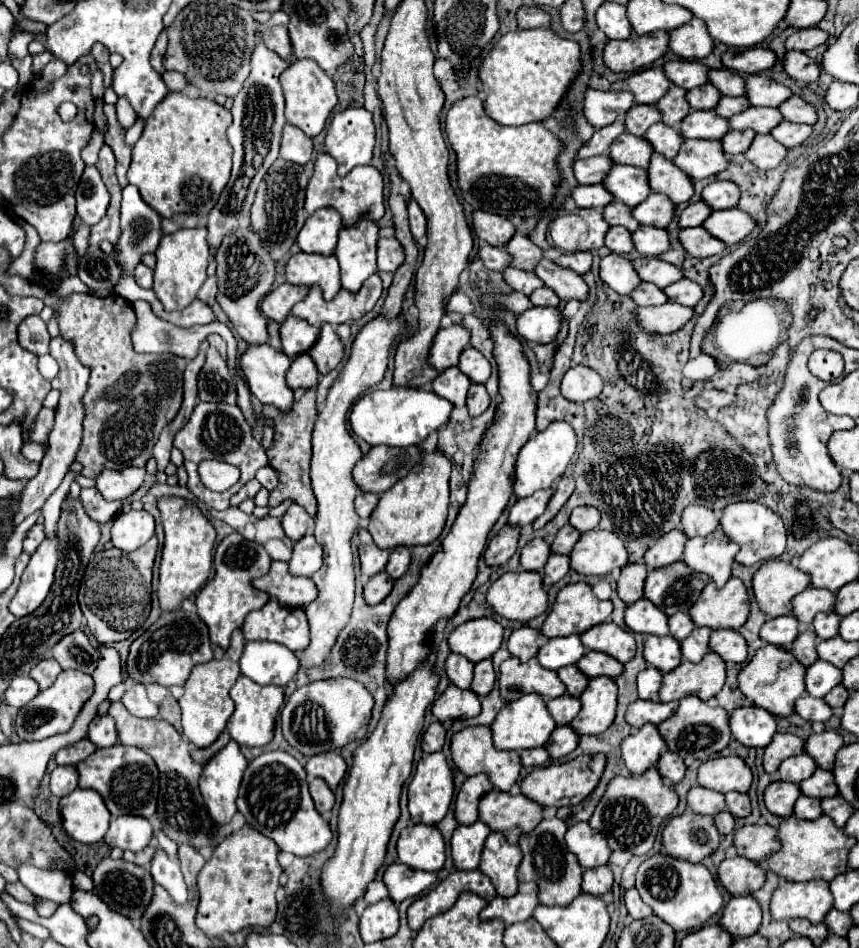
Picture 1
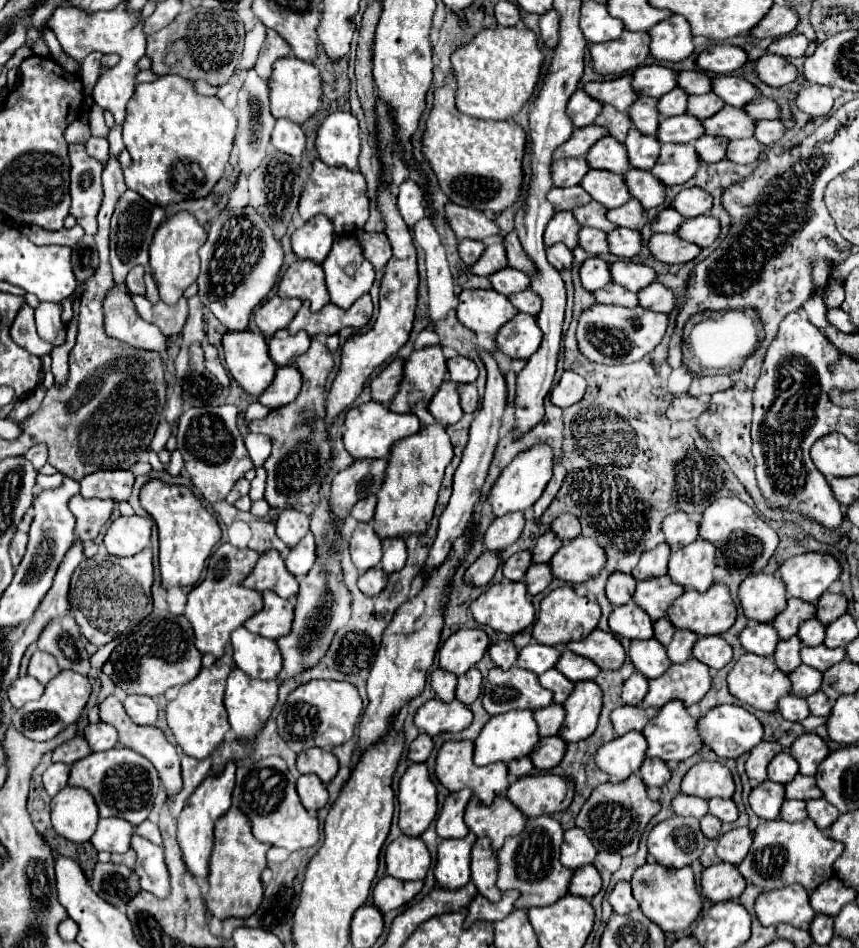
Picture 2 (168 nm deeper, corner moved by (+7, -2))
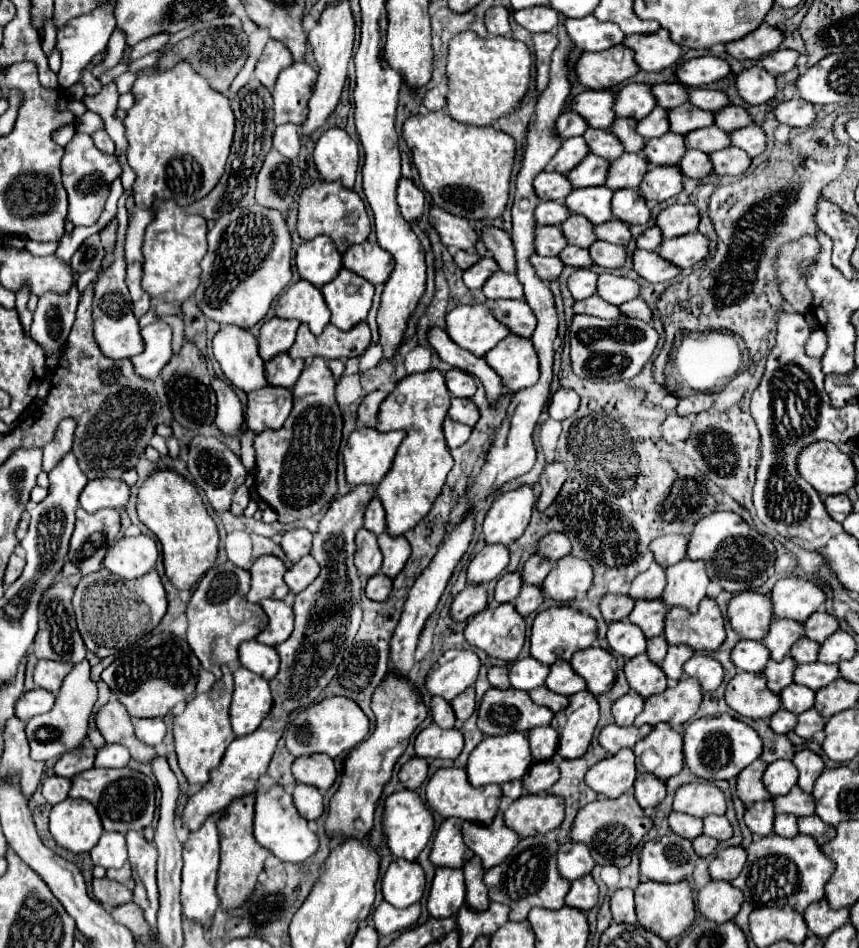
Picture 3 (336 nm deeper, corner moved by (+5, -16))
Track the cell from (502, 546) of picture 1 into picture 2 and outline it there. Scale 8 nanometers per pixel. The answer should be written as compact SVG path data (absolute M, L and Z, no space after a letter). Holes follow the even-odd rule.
M483 552L479 560L475 560L467 572L465 572L465 582L469 586L485 586L491 582L495 576L495 570L499 566L499 552Z

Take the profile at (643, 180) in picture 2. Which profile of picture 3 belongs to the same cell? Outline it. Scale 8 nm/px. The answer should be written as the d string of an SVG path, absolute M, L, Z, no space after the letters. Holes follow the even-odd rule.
M617 190L611 200L611 212L617 220L625 224L647 224L651 212L641 200L641 196L635 196L635 190Z

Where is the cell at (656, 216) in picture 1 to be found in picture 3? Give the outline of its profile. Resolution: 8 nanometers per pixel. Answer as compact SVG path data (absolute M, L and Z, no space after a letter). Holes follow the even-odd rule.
M611 218L609 222L603 222L599 226L593 226L593 232L595 232L597 240L605 240L611 244L625 246L631 240L631 232L629 232L627 224L623 224L621 220L615 220L615 218Z

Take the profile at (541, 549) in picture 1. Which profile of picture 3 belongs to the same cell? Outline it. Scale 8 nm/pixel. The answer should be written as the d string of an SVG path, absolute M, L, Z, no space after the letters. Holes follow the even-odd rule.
M511 572L511 574L505 574L497 586L495 586L495 602L497 604L505 604L505 602L513 602L521 590L523 582L519 580L519 572Z

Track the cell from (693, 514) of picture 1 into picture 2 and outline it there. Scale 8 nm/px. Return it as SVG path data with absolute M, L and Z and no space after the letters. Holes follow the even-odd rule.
M685 512L669 514L669 518L665 518L661 528L665 532L665 542L673 548L687 546L687 544L695 542L697 536L699 536L699 522L693 520Z

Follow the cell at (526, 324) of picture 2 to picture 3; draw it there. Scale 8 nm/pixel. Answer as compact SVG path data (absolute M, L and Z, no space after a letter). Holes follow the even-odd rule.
M509 334L485 354L485 362L499 374L501 384L511 394L529 388L539 380L539 360L531 340Z

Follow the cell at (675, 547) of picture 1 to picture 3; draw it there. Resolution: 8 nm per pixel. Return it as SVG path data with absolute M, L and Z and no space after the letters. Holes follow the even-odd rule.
M653 562L649 566L649 570L639 574L631 582L629 596L633 600L657 600L657 598L661 598L663 588L665 588L665 570Z

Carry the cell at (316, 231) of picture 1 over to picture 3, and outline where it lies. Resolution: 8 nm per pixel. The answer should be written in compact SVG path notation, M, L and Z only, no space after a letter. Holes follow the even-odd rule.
M317 236L311 242L303 242L295 256L297 270L303 280L321 288L331 282L341 270L341 254L327 236Z

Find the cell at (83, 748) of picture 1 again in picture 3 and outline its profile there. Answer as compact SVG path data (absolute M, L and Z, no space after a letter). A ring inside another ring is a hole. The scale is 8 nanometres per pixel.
M83 744L67 754L63 754L57 764L55 764L55 774L57 776L65 776L65 778L73 778L75 774L83 772L83 770L89 770L95 762L95 754L97 750L91 746L91 744Z

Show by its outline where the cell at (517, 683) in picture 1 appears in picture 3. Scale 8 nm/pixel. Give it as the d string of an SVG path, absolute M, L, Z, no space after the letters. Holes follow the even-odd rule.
M507 688L507 690L487 690L483 696L483 704L479 706L477 712L477 728L485 734L485 736L503 736L509 732L529 732L531 728L537 726L549 726L553 712L545 706L537 706L533 704L533 700L529 698L527 692L523 690L515 690L515 688Z

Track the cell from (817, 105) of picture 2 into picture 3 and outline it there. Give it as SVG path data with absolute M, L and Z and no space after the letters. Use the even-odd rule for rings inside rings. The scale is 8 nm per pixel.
M789 100L789 102L781 102L773 108L773 116L793 128L807 128L817 112L813 108L813 104L807 104L805 100Z

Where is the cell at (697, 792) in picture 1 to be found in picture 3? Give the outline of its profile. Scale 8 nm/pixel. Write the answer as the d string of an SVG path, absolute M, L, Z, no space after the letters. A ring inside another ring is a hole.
M671 812L669 814L669 826L675 834L687 838L687 840L693 840L701 834L701 828L703 828L703 820L699 818L691 818L689 814L679 814L679 812Z

